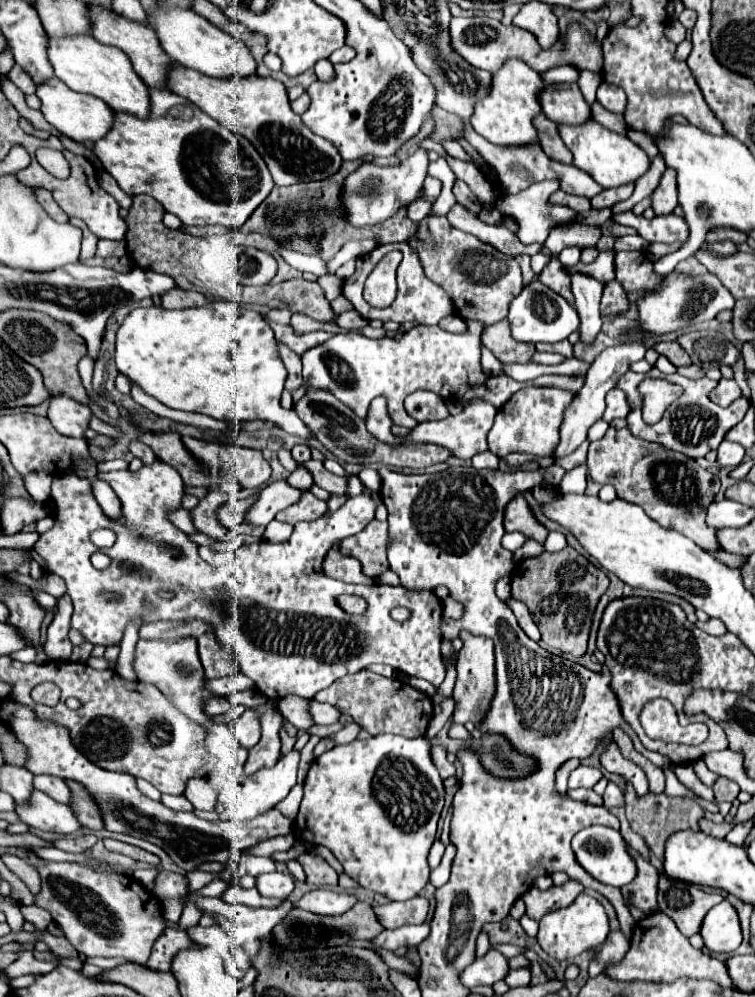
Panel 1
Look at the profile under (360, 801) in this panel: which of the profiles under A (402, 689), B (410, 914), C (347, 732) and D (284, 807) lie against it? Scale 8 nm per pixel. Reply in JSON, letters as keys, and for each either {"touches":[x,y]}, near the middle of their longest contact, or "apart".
{"A":{"touches":[398,734]},"B":{"touches":[401,901]},"C":{"touches":[346,743]},"D":{"touches":[300,803]}}

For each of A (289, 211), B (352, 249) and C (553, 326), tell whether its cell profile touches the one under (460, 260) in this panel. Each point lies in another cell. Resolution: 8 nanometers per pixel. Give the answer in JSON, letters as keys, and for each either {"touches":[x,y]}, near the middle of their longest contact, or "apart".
{"A":{"touches":[414,232]},"B":"apart","C":{"touches":[513,299]}}

